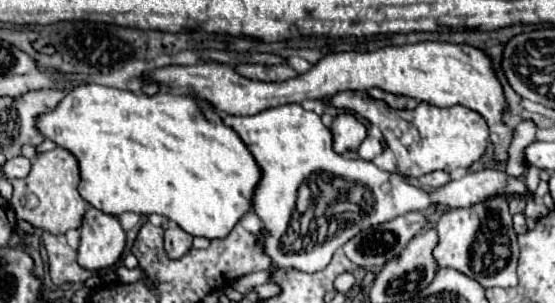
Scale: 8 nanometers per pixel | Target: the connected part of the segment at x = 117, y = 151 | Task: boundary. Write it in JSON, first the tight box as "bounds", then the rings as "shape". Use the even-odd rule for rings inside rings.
{"bounds":[37,85,261,237],"shape":[[[79,85],[53,111],[37,117],[37,129],[45,139],[75,155],[81,175],[79,193],[87,203],[109,215],[121,215],[125,211],[139,215],[159,213],[173,219],[193,237],[225,237],[251,209],[251,197],[261,179],[259,165],[241,137],[223,123],[209,101],[193,95],[137,95],[107,85]]]}

